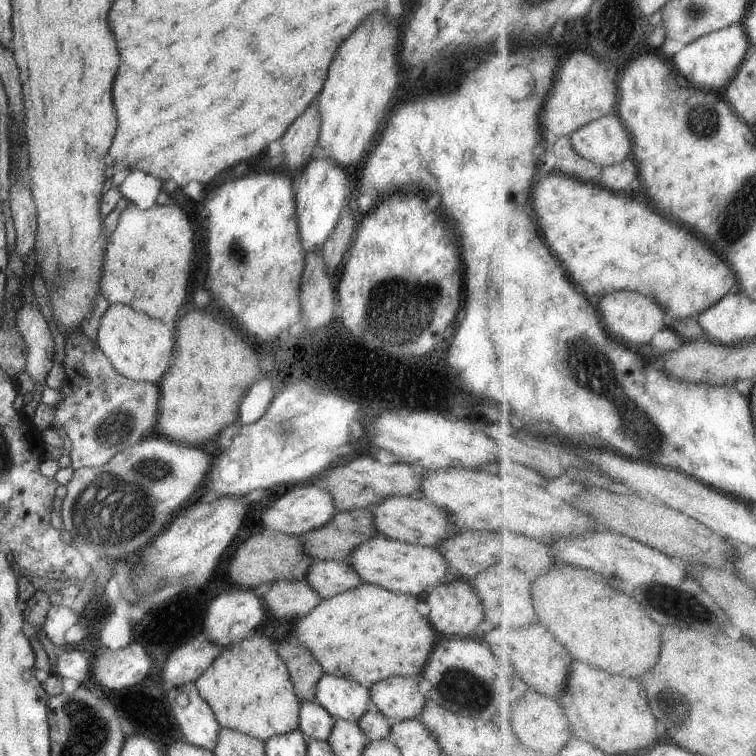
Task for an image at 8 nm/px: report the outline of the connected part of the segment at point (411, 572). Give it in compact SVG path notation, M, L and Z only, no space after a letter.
M378 534L374 538L368 538L360 546L356 546L356 550L352 550L350 554L348 563L363 583L410 596L423 596L433 587L448 584L452 579L457 578L436 546L413 545L390 540Z

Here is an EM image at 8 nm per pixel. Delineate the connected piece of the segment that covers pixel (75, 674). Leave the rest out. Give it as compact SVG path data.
M67 647L64 654L57 656L56 664L52 668L52 672L60 676L60 678L70 678L76 680L79 684L84 684L91 680L92 670L90 670L90 656L86 653L74 648Z

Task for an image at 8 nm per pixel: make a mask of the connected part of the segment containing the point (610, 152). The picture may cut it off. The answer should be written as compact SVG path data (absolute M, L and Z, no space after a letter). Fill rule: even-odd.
M618 113L590 122L572 136L574 148L604 169L634 156L635 139Z

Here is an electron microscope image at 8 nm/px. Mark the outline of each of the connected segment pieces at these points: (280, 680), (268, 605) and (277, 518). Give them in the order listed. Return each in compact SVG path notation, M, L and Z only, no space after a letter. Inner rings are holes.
M264 636L244 638L228 646L193 682L221 728L237 730L263 743L298 728L299 708L304 700L296 696L288 668L274 648L276 644Z
M280 580L270 584L271 588L261 599L265 609L278 620L304 618L323 600L316 590L312 590L306 584L306 581Z
M307 482L294 486L292 490L288 490L282 498L278 498L272 506L268 506L262 516L260 522L264 524L262 528L272 529L278 533L296 536L302 536L310 530L318 530L320 526L324 526L326 522L330 522L334 518L334 514L338 513L332 494L328 494L328 490L318 488L314 484Z

